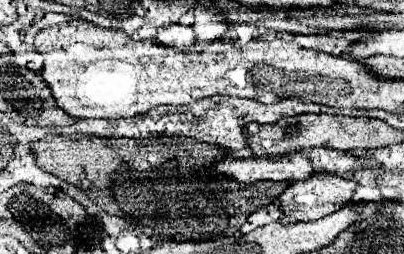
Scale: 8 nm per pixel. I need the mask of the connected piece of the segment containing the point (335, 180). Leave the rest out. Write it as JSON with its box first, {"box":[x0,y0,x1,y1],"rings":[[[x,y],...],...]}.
{"box":[276,174,356,222],"rings":[[[318,174],[308,180],[292,182],[276,202],[286,216],[298,222],[312,222],[350,204],[356,186],[354,180]]]}

